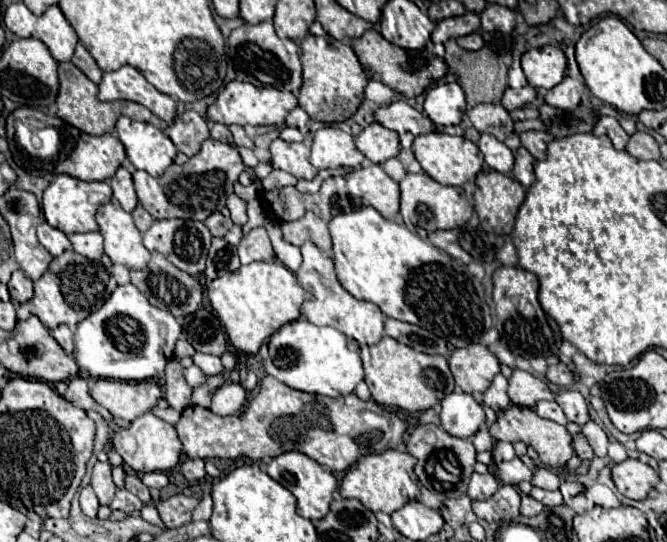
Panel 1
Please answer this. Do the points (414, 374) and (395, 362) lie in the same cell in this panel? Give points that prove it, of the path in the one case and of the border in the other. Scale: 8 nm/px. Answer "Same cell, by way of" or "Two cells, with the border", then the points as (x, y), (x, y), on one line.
Same cell, by way of (409, 360)

